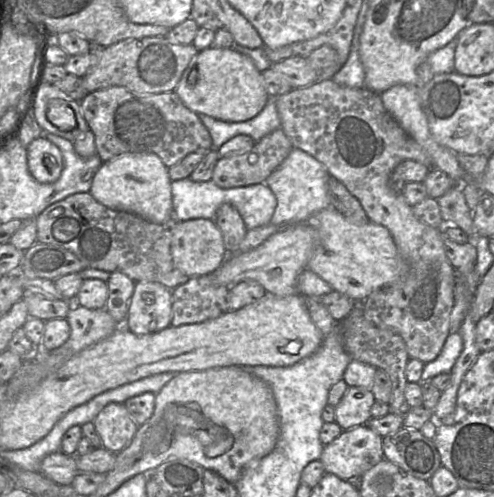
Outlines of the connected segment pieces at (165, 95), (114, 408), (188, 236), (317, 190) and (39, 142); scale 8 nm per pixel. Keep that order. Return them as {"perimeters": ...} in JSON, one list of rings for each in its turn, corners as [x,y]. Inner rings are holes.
{"perimeters":[[[[111,86],[88,93],[80,101],[80,106],[90,130],[94,133],[96,151],[103,162],[127,153],[154,153],[166,167],[171,167],[192,152],[209,151],[213,148],[211,135],[198,114],[188,109],[174,91],[139,95],[125,87]]],[[[123,403],[108,404],[92,423],[101,439],[102,447],[114,454],[130,443],[139,426]]],[[[213,219],[178,222],[171,252],[175,266],[189,278],[214,272],[226,259],[223,236]]],[[[293,148],[265,181],[277,200],[277,206],[270,223],[276,226],[286,226],[306,222],[316,213],[331,207],[327,190],[330,176],[325,166],[312,155]]],[[[39,137],[28,145],[26,151],[29,171],[38,182],[52,183],[60,177],[63,157],[55,144]]]]}

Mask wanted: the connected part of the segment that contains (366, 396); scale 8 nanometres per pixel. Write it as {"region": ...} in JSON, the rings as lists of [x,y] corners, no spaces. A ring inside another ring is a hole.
{"region":[[[348,387],[342,400],[335,406],[335,422],[344,430],[366,424],[371,418],[375,397],[369,388]]]}

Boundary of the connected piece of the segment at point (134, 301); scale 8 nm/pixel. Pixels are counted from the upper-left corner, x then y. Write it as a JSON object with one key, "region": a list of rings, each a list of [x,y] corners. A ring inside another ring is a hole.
{"region":[[[136,282],[126,320],[121,326],[138,335],[155,334],[172,321],[172,290],[157,282]]]}

